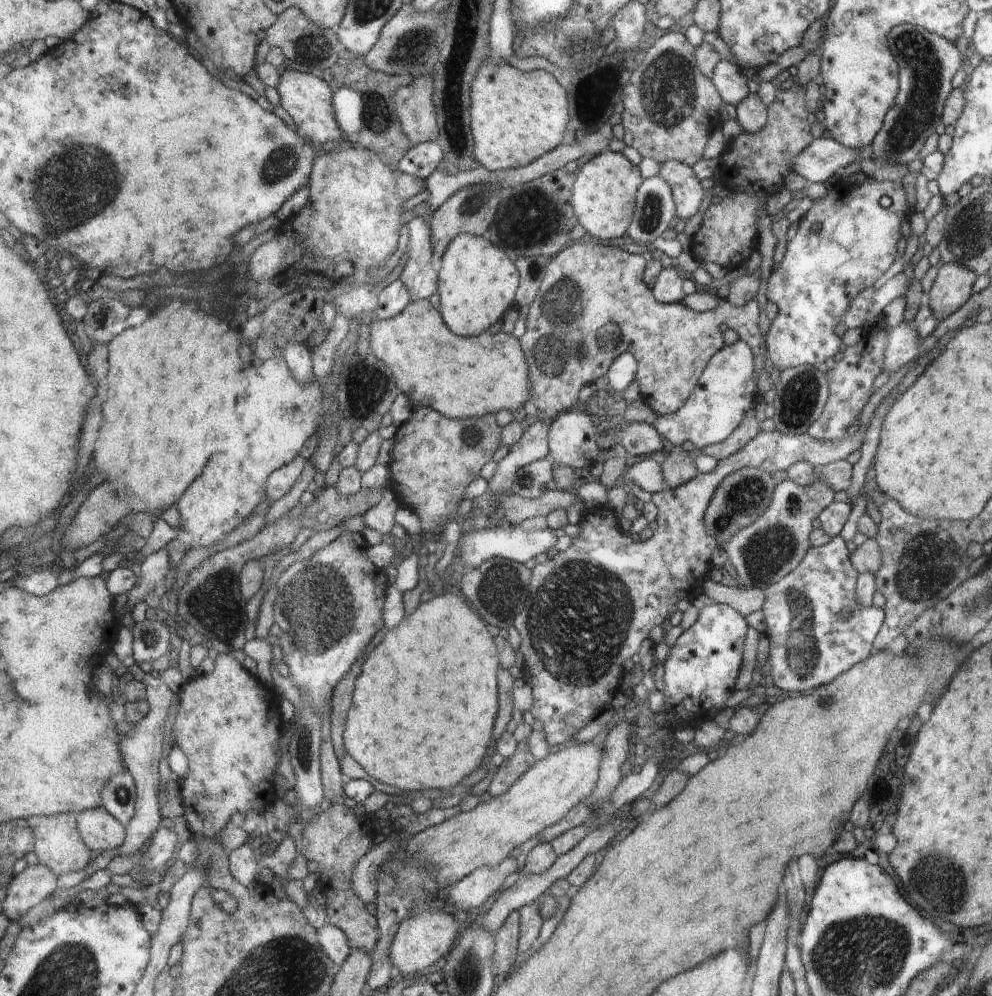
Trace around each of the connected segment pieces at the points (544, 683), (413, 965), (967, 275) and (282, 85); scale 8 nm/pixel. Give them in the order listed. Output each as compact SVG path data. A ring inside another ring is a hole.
M857 427L838 442L816 440L810 438L807 432L790 435L776 430L760 430L743 448L718 461L711 472L697 473L686 485L655 493L658 528L648 540L640 539L634 542L628 538L628 534L622 534L618 526L610 526L616 520L614 514L608 512L608 508L602 508L602 512L594 514L590 509L585 511L580 523L580 533L572 538L571 546L558 552L554 558L536 564L531 570L531 593L528 594L527 604L514 622L514 627L521 636L519 648L524 664L522 679L527 681L532 689L532 717L542 722L542 731L553 749L572 744L577 732L610 704L616 686L624 674L624 662L640 650L640 644L648 636L652 626L660 626L668 618L668 614L674 612L674 604L678 600L690 598L692 584L692 597L701 594L707 579L706 574L710 570L710 550L714 550L719 543L712 538L706 527L706 512L719 485L735 470L747 467L774 474L786 471L796 462L809 462L815 468L846 459L851 452L861 450L865 430L866 428L859 431Z
M442 908L438 911L424 910L416 916L414 912L410 914L398 927L390 948L390 962L396 973L406 978L414 978L415 975L412 972L424 970L432 962L442 958L450 948L454 948L454 940L456 940L454 934L458 934L459 924L460 921L454 915L442 911Z
M958 262L939 265L938 275L924 298L938 321L948 318L960 306L966 304L972 294L970 288L974 280L974 271Z
M303 68L286 69L279 79L277 86L282 108L292 116L294 124L300 130L300 135L304 139L310 139L313 145L321 147L328 142L334 142L337 148L342 146L340 140L340 129L334 118L335 108L332 108L334 99L332 94L328 92L326 82L318 80L318 76L314 76L312 72L308 72Z

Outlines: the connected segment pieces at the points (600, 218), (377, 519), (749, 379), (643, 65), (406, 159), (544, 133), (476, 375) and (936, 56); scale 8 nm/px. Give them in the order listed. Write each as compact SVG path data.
M608 150L583 160L576 173L572 185L572 208L586 234L602 240L626 237L644 179L639 165L630 162L622 153Z
M386 486L383 489L382 498L380 502L367 510L364 516L364 524L370 528L370 530L376 530L382 536L392 530L396 520L394 516L396 510L402 506L401 500L390 486Z
M740 337L734 344L726 344L725 347L711 358L707 368L703 370L699 382L695 386L694 392L688 397L686 404L682 409L668 416L659 416L654 422L654 427L664 438L668 447L681 445L683 442L690 441L702 449L710 444L722 442L744 418L744 412L750 408L752 402L752 392L754 392L754 362L752 362L752 352L750 346Z
M668 32L660 36L646 52L645 57L637 65L624 88L622 94L624 111L621 113L621 123L625 133L623 141L635 148L642 158L654 158L659 165L666 160L676 160L689 167L702 167L704 148L707 140L722 125L720 108L723 98L711 78L699 69L695 56L695 47L688 42L682 33Z
M426 141L411 146L397 166L398 173L406 173L416 178L427 179L439 168L443 161L444 149L435 141Z
M491 57L479 66L469 89L474 156L489 171L528 166L563 141L570 100L555 75L540 69L521 71Z
M429 299L410 301L400 314L392 318L377 318L372 324L370 335L370 348L374 356L394 374L398 390L411 400L414 408L430 406L448 418L469 419L486 417L500 410L510 410L513 413L520 406L524 407L531 398L530 367L523 347L520 348L521 342L504 331L490 336L484 331L484 334L478 334L474 338L454 336L442 322L438 309L434 310L430 306Z
M909 22L895 26L887 42L892 42L892 54L898 64L899 92L867 152L880 166L909 165L920 158L926 140L945 125L946 100L951 90L956 90L956 74L964 70L964 53L955 42Z

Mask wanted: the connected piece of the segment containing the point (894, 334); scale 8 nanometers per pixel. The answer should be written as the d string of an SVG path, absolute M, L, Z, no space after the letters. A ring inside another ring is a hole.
M905 322L895 327L886 327L886 350L884 350L884 372L893 374L910 360L919 357L920 334L913 322Z

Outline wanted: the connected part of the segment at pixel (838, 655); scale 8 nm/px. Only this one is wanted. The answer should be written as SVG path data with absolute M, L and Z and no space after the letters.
M840 535L835 536L822 546L812 546L808 554L800 561L798 568L791 570L786 577L782 577L774 584L767 584L764 591L764 635L769 642L769 657L765 671L768 680L772 680L778 688L786 692L808 692L816 686L828 684L848 668L858 665L870 658L875 638L886 620L886 611L872 605L860 606L856 598L855 565L850 562L850 552Z

